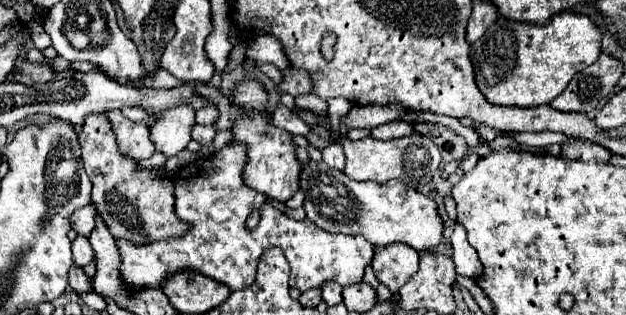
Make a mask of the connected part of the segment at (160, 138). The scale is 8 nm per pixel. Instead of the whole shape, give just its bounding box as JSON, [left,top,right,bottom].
[150,106,194,156]

